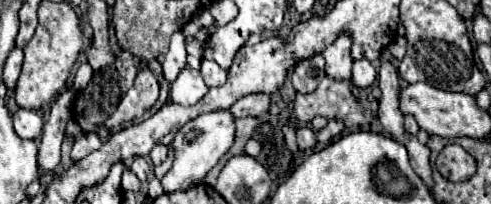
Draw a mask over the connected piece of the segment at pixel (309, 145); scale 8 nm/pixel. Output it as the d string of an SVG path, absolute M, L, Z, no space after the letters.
M299 127L299 129L297 129L297 145L299 145L301 151L313 149L315 143L317 143L315 133L313 133L309 127Z

